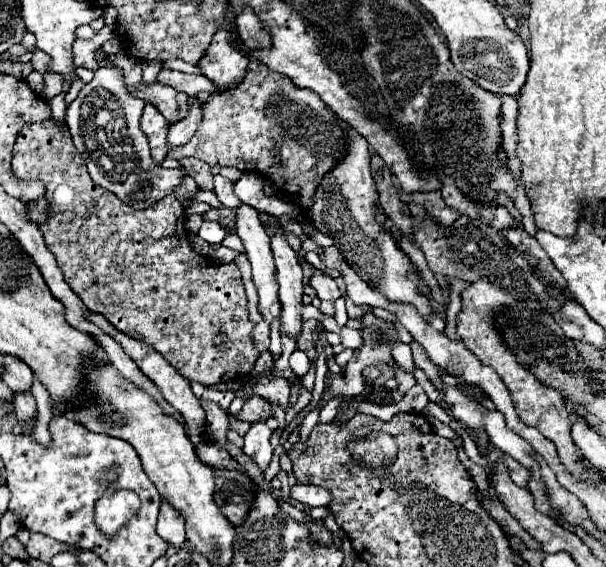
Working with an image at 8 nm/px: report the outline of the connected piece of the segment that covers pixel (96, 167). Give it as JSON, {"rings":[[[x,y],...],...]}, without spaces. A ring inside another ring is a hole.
{"rings":[[[100,64],[94,70],[94,80],[88,82],[74,102],[68,104],[66,124],[72,140],[92,180],[114,192],[124,204],[142,210],[175,192],[184,174],[180,169],[162,168],[150,156],[146,134],[140,128],[144,100],[132,96],[124,84],[122,68],[116,64]]]}

